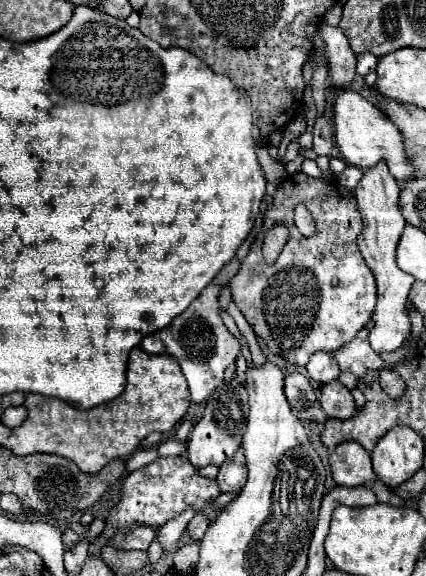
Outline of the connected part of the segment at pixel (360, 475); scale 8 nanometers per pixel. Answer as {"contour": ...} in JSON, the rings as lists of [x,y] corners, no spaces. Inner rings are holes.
{"contour":[[[357,442],[339,444],[329,456],[329,464],[339,486],[363,486],[375,478],[371,456]]]}

